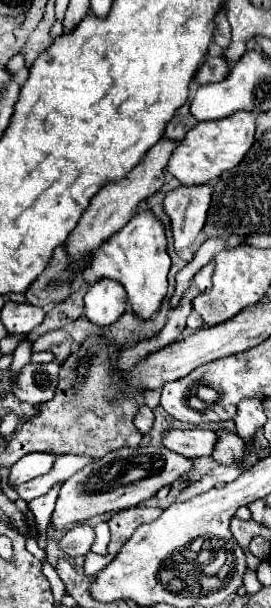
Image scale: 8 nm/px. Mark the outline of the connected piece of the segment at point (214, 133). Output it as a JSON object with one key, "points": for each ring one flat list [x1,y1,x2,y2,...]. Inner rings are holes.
{"points":[[239,111,231,117,225,117,223,121,207,121,203,125,197,123,173,151,167,163,167,171,173,173,183,185,213,185,219,179,219,173,233,169,251,149,255,121,255,113]]}

